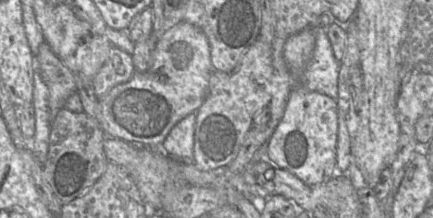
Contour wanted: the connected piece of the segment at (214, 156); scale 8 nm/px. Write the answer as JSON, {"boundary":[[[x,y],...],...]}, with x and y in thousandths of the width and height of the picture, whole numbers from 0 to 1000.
{"boundary":[[[596,179],[561,248],[550,307],[531,335],[494,321],[478,440],[453,509],[448,606],[446,743],[467,780],[520,771],[547,711],[570,606],[582,583],[587,532],[610,491],[621,486],[628,436],[628,211]]]}

